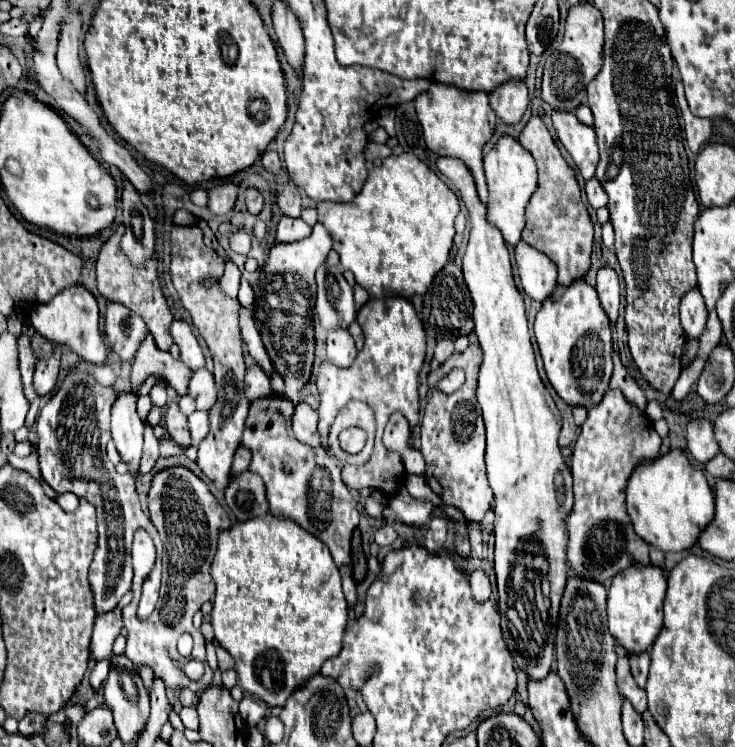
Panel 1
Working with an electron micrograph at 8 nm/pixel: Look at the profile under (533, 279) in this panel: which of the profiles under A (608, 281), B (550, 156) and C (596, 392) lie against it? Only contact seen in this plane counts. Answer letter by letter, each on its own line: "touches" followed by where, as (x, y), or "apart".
A: apart
B: touches (545, 255)
C: touches (549, 295)

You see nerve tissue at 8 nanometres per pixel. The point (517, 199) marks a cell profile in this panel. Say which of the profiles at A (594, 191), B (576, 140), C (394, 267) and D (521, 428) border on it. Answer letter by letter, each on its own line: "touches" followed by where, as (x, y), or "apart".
A: apart
B: apart
C: apart
D: touches (494, 225)

